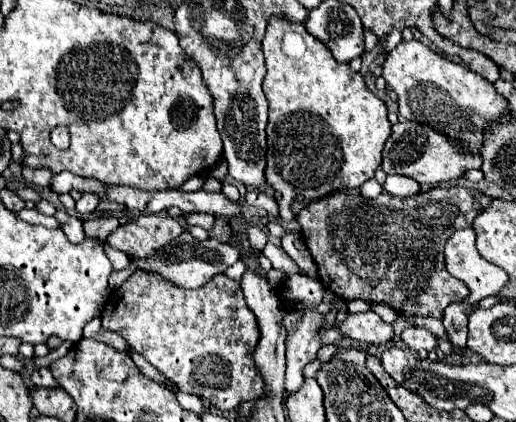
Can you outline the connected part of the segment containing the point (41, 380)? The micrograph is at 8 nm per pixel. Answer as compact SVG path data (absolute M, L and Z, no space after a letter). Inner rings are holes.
M34 371L34 373L30 375L30 379L32 379L32 383L34 383L36 387L58 387L58 383L56 383L56 379L52 379L50 371L48 371L48 375L38 375L38 371Z

